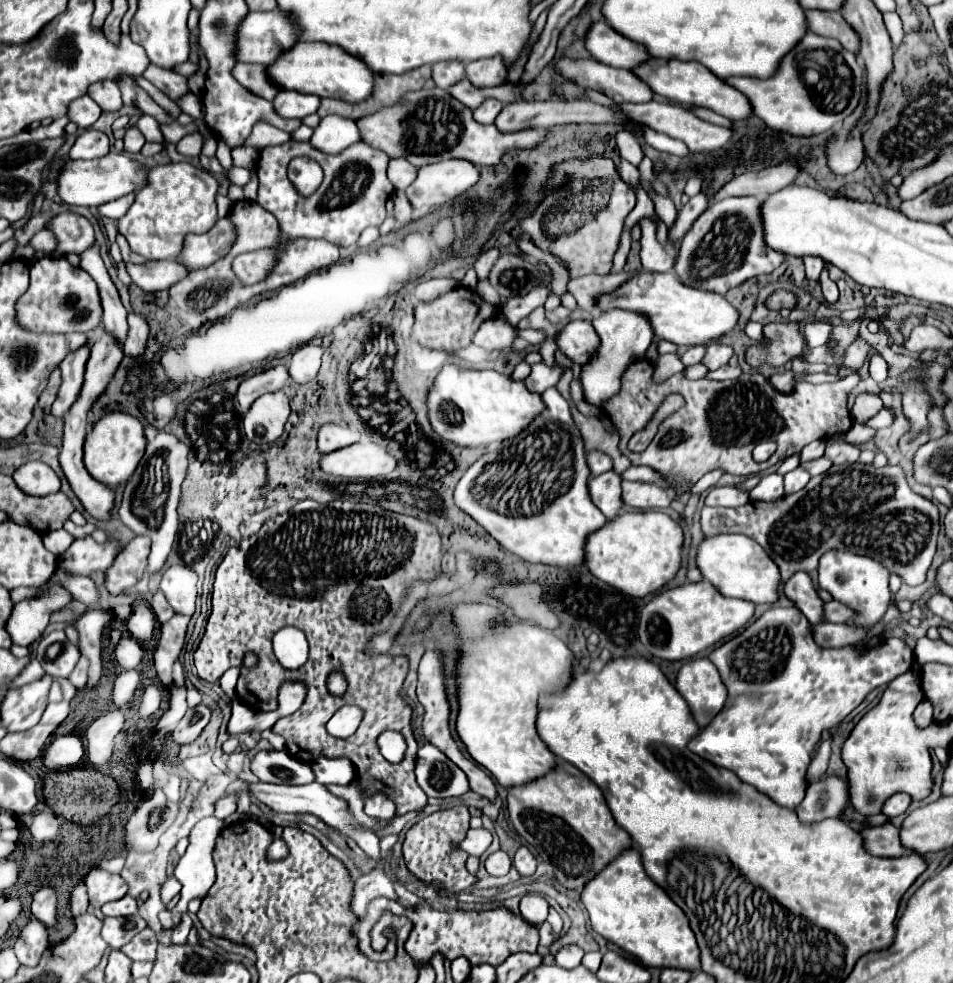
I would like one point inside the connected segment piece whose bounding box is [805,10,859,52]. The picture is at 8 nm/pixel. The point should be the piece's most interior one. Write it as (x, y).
(829, 24)

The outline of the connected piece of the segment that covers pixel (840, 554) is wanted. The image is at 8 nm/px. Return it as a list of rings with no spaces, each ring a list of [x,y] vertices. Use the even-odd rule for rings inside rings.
[[[831,550],[819,560],[819,588],[827,590],[833,600],[857,612],[845,622],[853,628],[873,628],[885,616],[891,602],[889,574],[887,570],[883,570],[883,564],[875,562],[873,558],[857,556],[843,550]]]

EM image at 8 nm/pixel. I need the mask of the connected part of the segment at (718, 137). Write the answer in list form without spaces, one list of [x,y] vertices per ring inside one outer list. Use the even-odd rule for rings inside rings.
[[[643,102],[643,104],[619,104],[619,110],[629,116],[631,120],[635,118],[635,122],[643,122],[645,126],[651,126],[657,132],[663,132],[671,138],[677,138],[681,142],[685,142],[685,146],[691,152],[711,152],[711,150],[719,150],[723,148],[729,140],[731,140],[731,130],[723,128],[723,126],[715,126],[711,122],[699,120],[693,112],[689,112],[687,108],[679,106],[679,104],[661,104],[661,102]]]

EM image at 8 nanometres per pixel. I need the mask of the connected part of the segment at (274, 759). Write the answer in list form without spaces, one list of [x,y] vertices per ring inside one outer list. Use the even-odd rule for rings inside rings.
[[[261,750],[251,760],[251,772],[261,782],[269,784],[311,784],[315,782],[313,768],[305,762],[291,758],[285,750]]]

